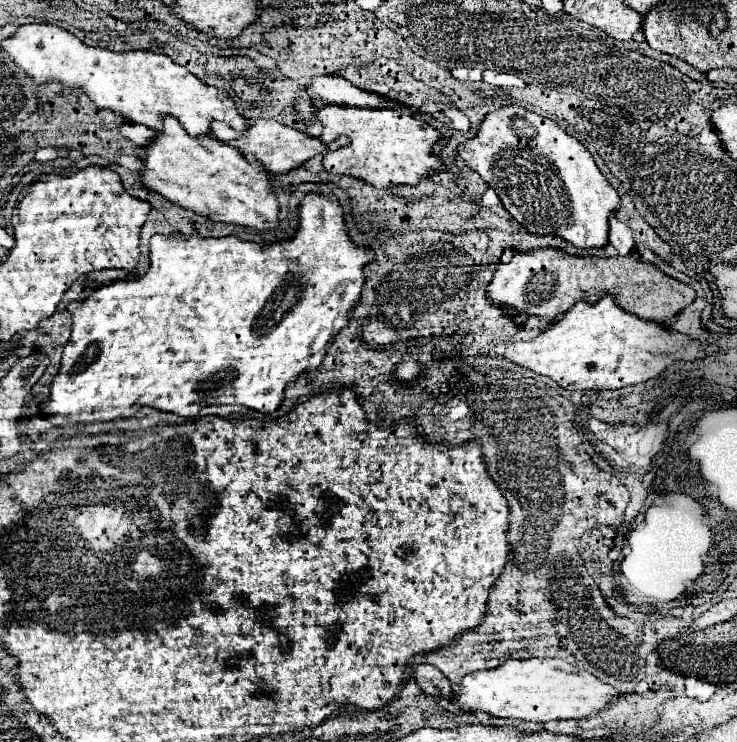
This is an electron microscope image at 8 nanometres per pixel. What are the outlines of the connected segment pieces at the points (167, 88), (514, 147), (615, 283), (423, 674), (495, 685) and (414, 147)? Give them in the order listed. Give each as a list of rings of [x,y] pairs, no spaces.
[[[22,25],[14,37],[2,41],[2,47],[36,83],[56,79],[64,85],[80,87],[100,109],[116,111],[128,121],[146,125],[154,131],[162,129],[164,117],[176,117],[192,137],[210,135],[212,121],[224,121],[240,133],[244,133],[250,125],[224,91],[204,85],[190,71],[160,53],[114,53],[100,47],[88,47],[76,35],[56,25]]]
[[[502,107],[488,113],[474,139],[458,147],[458,155],[496,191],[504,209],[534,235],[556,235],[578,249],[596,249],[608,245],[608,217],[620,209],[616,189],[596,167],[590,151],[562,131],[550,119],[526,111],[524,107]]]
[[[556,249],[514,253],[510,263],[498,265],[494,279],[486,287],[486,295],[494,305],[508,307],[524,315],[544,317],[550,321],[558,319],[578,301],[596,303],[604,295],[614,295],[616,305],[620,305],[624,311],[654,323],[672,319],[696,297],[692,287],[666,277],[662,271],[658,271],[658,267],[644,263],[636,255],[608,259],[570,257]]]
[[[418,665],[414,669],[414,677],[420,685],[420,689],[426,693],[426,695],[432,695],[432,697],[442,697],[442,699],[448,699],[448,697],[454,697],[454,689],[452,689],[452,683],[432,665]]]
[[[510,659],[502,667],[466,675],[460,683],[460,695],[450,703],[462,707],[464,711],[472,709],[504,719],[546,723],[560,719],[584,719],[606,709],[616,697],[620,697],[620,691],[562,659]]]
[[[328,105],[316,111],[316,117],[324,125],[320,141],[336,141],[340,135],[350,139],[350,145],[328,151],[324,157],[324,169],[334,175],[350,175],[366,181],[378,189],[392,189],[396,185],[418,185],[422,179],[448,167],[432,153],[440,133],[432,125],[424,125],[422,119],[410,117],[400,109],[362,109],[362,107],[338,107]]]

